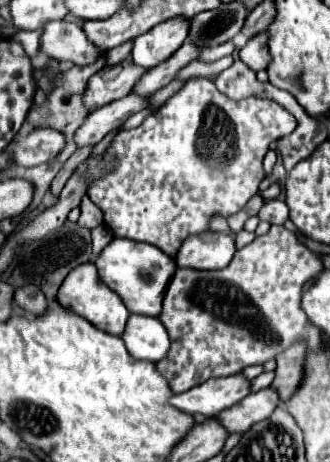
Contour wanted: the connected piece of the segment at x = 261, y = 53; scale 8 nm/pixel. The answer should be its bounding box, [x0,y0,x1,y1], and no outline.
[239,33,271,71]

